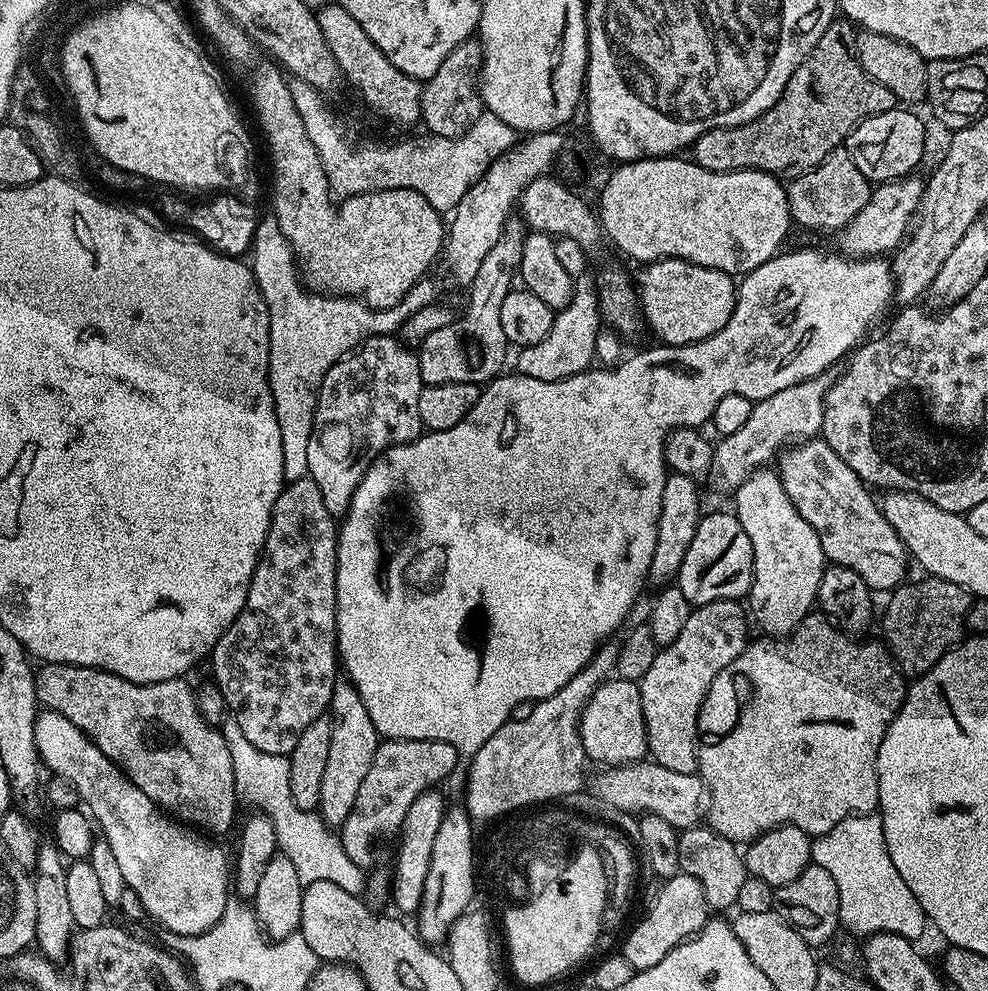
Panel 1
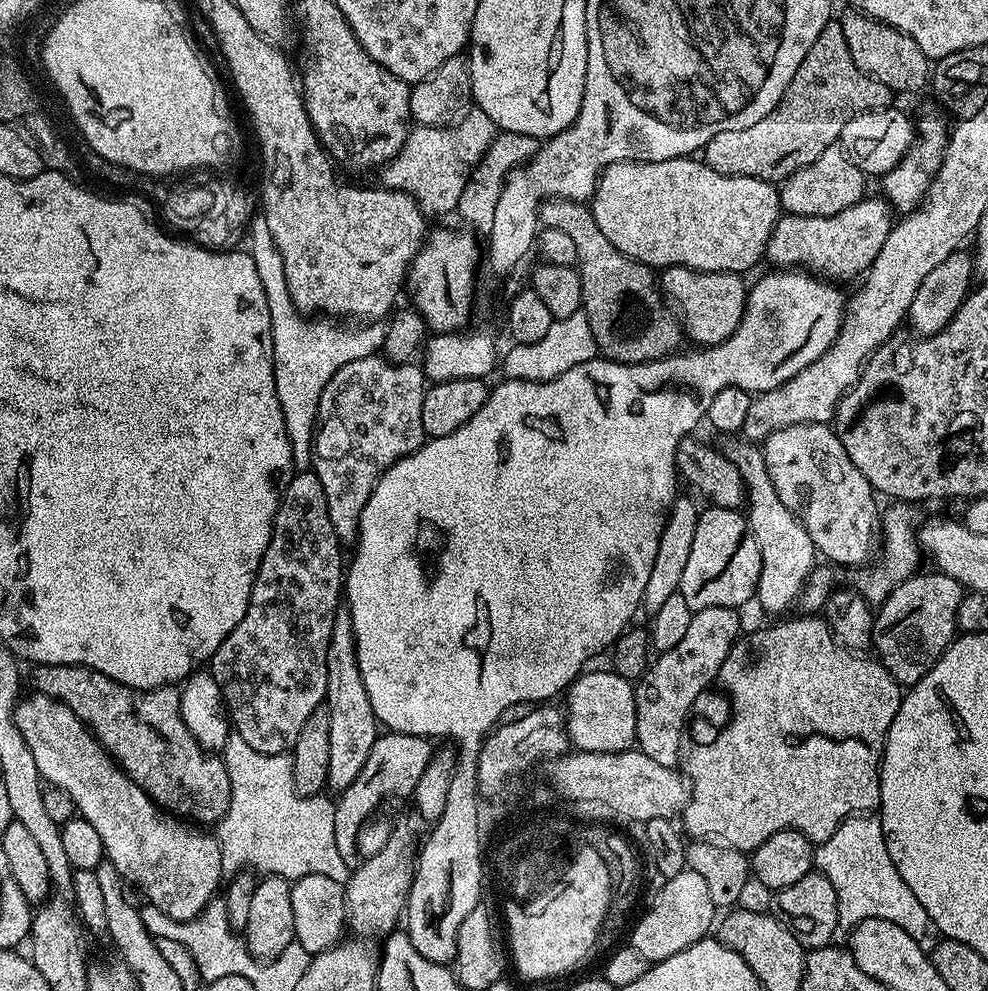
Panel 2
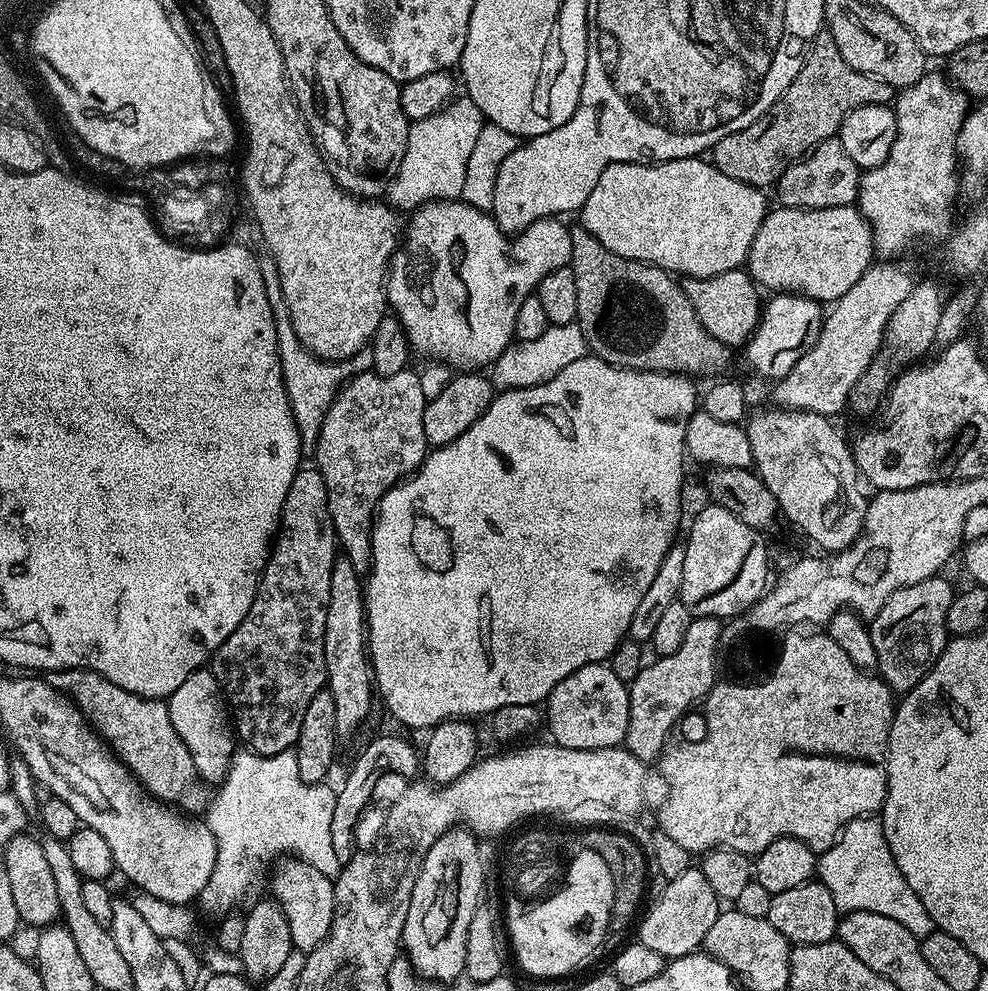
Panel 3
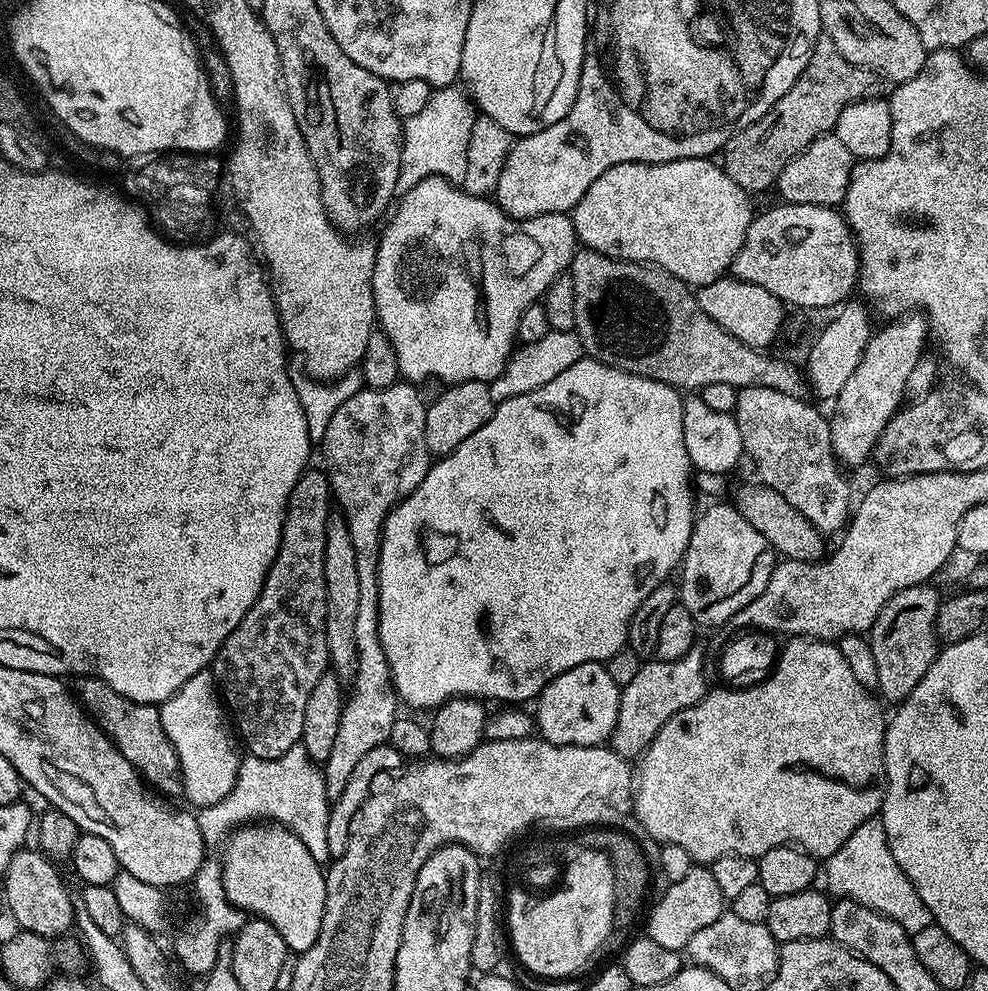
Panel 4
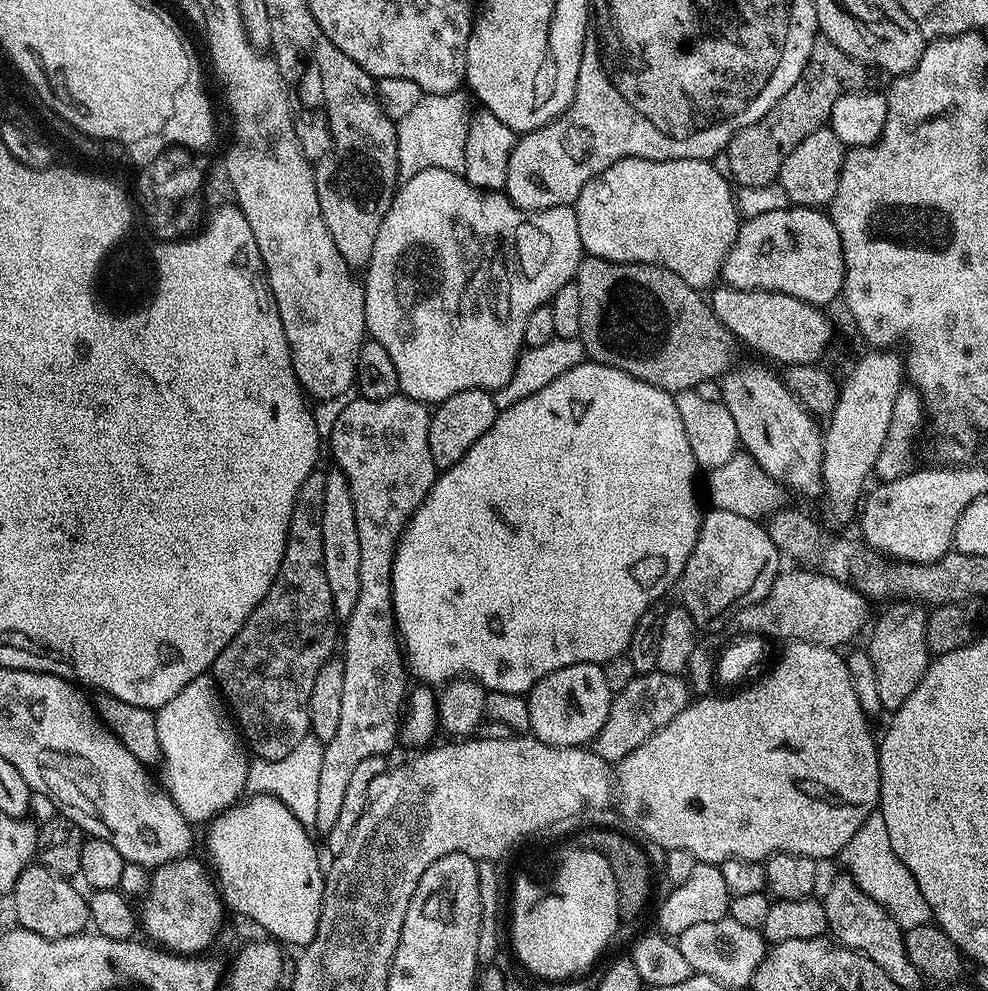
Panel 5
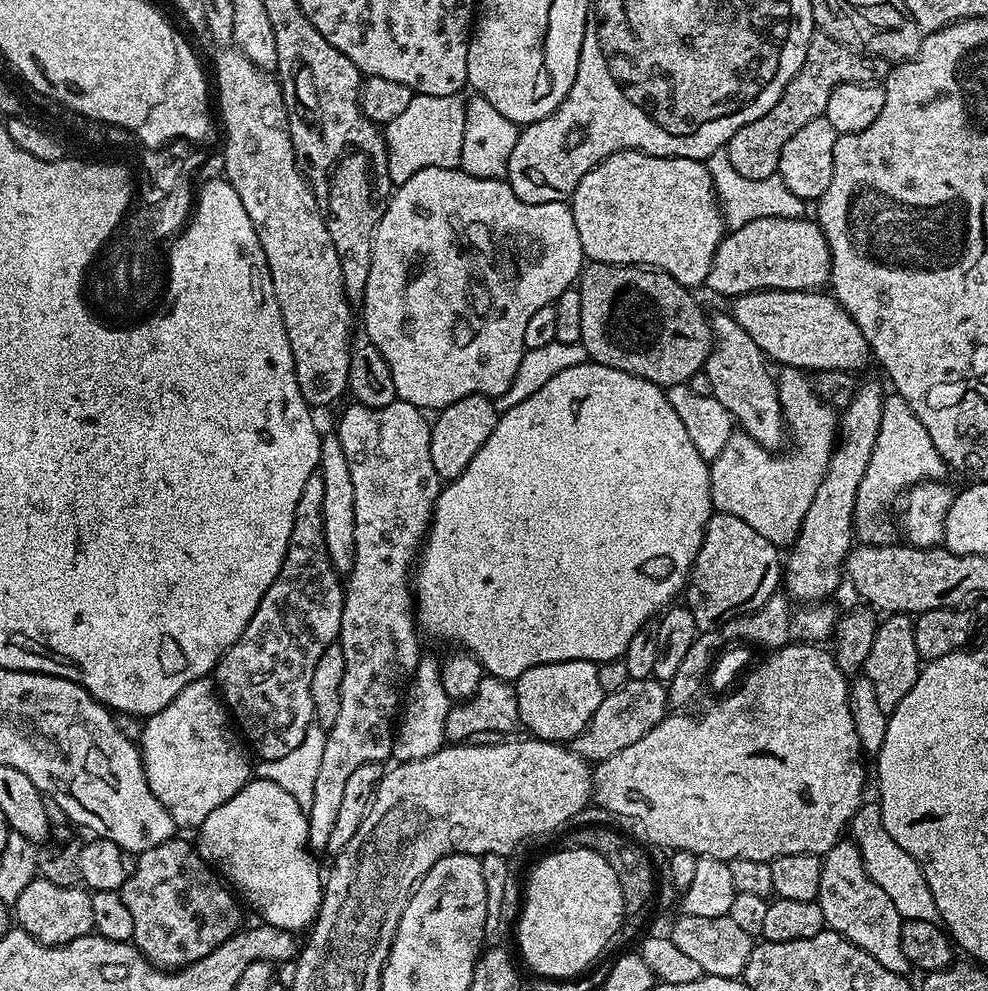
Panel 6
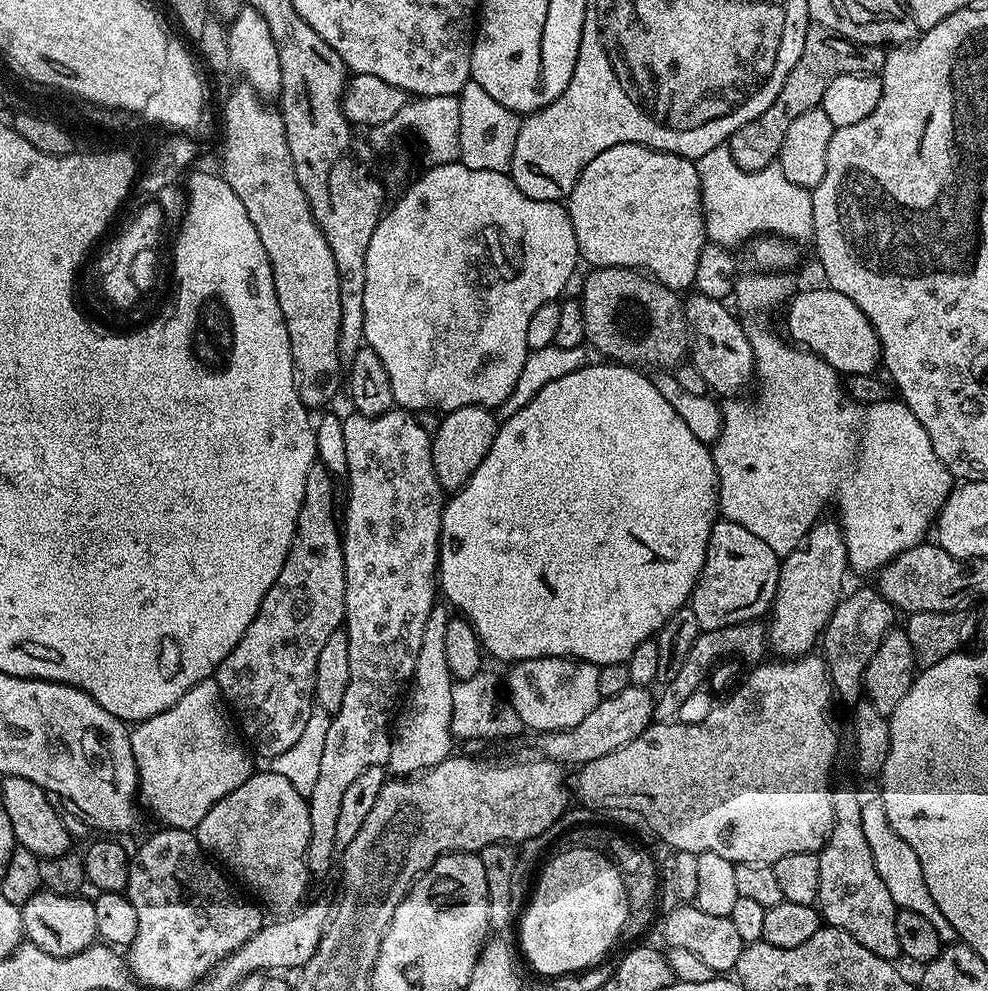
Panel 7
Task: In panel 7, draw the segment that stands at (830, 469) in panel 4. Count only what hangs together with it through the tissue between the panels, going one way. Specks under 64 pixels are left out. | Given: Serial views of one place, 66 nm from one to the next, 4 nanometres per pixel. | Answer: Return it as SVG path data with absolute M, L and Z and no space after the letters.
M701 292L684 300L690 333L690 362L702 373L702 378L706 378L709 389L720 398L739 397L743 393L740 391L753 383L756 370L749 333L744 333L743 326L736 321L737 313L728 306L725 301L706 298Z

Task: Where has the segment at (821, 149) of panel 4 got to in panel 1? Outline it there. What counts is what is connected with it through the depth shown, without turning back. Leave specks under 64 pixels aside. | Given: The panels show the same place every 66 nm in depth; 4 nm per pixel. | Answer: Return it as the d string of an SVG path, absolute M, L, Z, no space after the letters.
M837 150L830 153L821 164L814 166L814 170L793 178L787 185L787 190L793 225L801 224L802 227L810 228L814 232L836 234L855 218L858 210L862 210L862 206L866 206L873 185L862 174L862 170L858 170L858 166L854 166L854 158L850 158L850 154L846 150Z

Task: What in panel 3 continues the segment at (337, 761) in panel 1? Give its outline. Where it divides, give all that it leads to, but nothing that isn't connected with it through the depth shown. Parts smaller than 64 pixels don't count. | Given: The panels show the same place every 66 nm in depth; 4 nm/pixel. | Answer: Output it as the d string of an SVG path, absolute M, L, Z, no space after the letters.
M345 556L331 570L330 599L327 602L323 658L326 662L326 690L334 698L335 723L341 737L348 736L368 716L374 700L374 681L367 654L364 623L364 594L361 575Z

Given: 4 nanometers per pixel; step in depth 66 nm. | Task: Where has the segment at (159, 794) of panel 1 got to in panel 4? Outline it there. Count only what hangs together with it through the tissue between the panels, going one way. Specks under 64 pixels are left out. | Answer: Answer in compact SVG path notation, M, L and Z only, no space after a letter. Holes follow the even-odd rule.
M81 676L75 681L74 692L83 709L100 725L100 729L112 740L112 745L119 750L122 758L134 766L141 777L157 793L179 793L180 759L170 742L166 738L166 730L162 730L160 709L154 704L139 704L122 694L118 694L106 682L96 676ZM76 684L76 688L75 688Z

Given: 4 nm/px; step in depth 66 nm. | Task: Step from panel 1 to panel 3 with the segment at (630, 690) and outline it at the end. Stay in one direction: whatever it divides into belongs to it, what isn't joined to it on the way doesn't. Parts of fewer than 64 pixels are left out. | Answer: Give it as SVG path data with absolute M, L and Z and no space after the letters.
M607 663L587 664L562 678L548 695L546 707L546 724L548 720L548 732L552 735L549 737L564 748L594 750L624 743L630 718L628 684Z

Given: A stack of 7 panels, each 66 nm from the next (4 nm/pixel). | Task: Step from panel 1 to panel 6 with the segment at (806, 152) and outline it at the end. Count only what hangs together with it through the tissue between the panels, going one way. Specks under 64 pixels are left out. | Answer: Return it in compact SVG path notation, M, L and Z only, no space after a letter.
M819 30L813 31L810 46L806 46L806 58L802 62L798 74L794 74L794 78L790 78L786 90L782 90L778 102L774 102L774 106L770 106L770 110L766 110L766 114L762 118L754 118L754 122L742 126L742 130L738 130L734 134L734 138L728 140L726 151L730 158L730 166L734 166L734 170L738 170L738 174L742 174L742 178L751 180L761 180L777 175L780 170L782 146L786 146L787 139L796 134L802 126L806 126L806 122L814 122L814 118L823 116L826 102L830 102L830 94L834 94L834 90L838 86L883 82L888 79L889 71L889 61L877 56L865 56L854 52L845 44L840 44L834 38L830 38L826 33Z

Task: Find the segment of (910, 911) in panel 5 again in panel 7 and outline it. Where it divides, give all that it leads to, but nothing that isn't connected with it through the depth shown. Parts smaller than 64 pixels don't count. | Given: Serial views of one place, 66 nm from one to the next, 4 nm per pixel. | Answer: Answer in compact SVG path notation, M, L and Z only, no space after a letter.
M878 798L865 799L860 806L862 834L866 834L866 842L870 842L870 854L874 854L874 867L878 870L882 882L886 882L886 890L890 890L890 898L894 898L897 909L914 910L914 914L922 914L934 930L938 930L941 941L952 942L957 939L954 926L946 922L942 910L938 910L934 898L930 898L930 890L926 886L926 878L922 878L922 866L918 862L918 854L903 838L894 834L894 826L890 826L890 818L886 818L886 806Z

